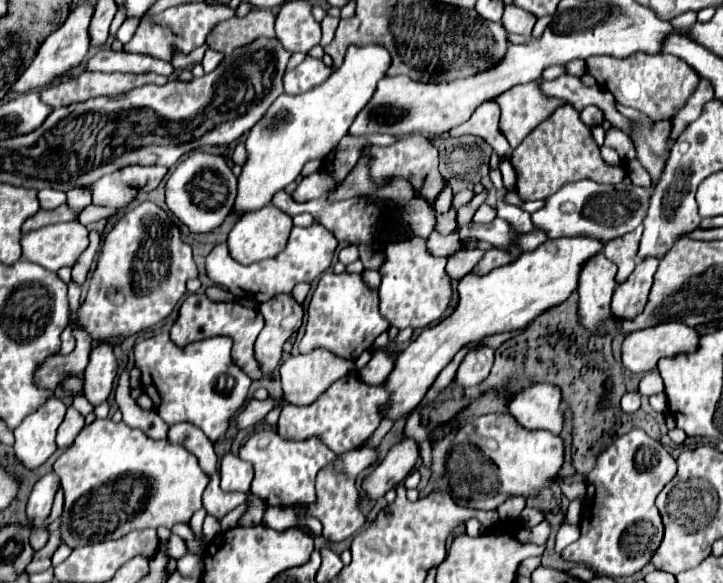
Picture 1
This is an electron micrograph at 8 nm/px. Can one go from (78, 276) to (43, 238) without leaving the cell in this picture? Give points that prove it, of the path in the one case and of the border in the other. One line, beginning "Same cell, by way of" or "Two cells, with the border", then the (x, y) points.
Two cells, with the border (71, 268), (74, 266), (74, 263), (76, 263), (76, 261), (78, 260), (78, 257), (81, 257), (81, 254), (88, 248), (89, 232)

